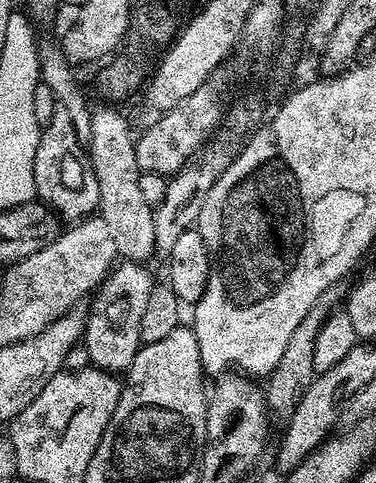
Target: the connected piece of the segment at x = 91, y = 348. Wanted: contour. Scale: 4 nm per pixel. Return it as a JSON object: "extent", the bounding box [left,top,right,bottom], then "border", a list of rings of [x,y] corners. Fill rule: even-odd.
{"extent":[83,260,155,375],"border":[[[122,260],[92,294],[93,306],[85,317],[83,346],[96,368],[114,375],[120,374],[128,370],[137,350],[141,348],[143,342],[139,323],[143,321],[143,310],[147,307],[147,298],[155,284],[155,278],[149,274],[149,267],[139,261]]]}

